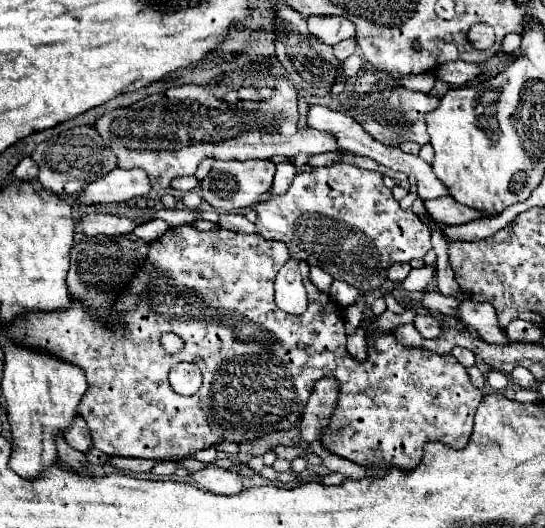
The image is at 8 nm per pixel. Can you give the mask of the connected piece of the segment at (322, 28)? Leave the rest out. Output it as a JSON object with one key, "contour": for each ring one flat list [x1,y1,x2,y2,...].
{"contour":[[310,16,308,32,324,44,338,44,346,38,354,38,356,26,344,16]]}

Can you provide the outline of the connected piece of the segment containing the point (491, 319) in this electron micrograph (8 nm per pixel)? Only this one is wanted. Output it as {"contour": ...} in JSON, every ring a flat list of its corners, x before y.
{"contour":[[462,300,456,308,456,318,486,342,508,344,508,338,504,336,504,330,498,326,496,312,490,302]]}

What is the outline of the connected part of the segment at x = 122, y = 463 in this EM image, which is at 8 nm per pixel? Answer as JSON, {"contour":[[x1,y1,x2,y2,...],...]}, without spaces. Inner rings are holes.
{"contour":[[110,456,108,460,116,470,120,472,148,472,156,460,136,460,136,458,122,458,122,456]]}

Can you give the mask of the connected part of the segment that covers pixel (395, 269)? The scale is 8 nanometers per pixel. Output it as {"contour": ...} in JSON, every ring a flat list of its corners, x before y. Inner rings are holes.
{"contour":[[400,262,400,264,394,264,390,270,388,270,388,280,390,282,402,282,406,276,408,276,408,272,412,270,412,266,408,264,408,262]]}

